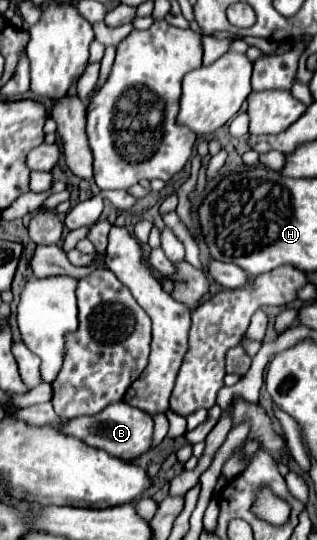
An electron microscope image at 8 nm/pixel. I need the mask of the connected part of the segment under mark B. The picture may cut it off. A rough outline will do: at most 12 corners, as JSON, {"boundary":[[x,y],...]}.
{"boundary":[[124,401],[62,427],[128,461],[152,447],[152,417]]}

